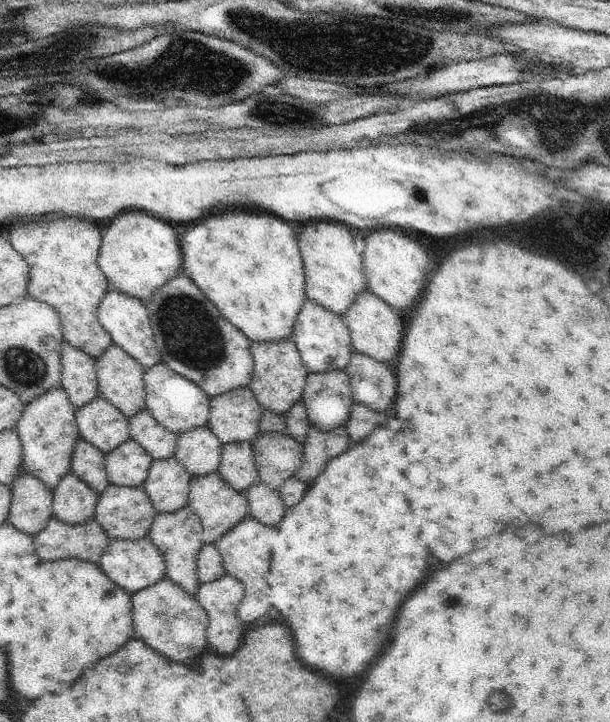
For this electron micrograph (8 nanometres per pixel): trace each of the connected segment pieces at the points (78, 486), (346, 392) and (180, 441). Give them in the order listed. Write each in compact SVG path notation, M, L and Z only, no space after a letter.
M66 472L53 490L53 516L62 523L84 524L93 518L100 497L94 488L90 488L90 484L80 480L74 472Z
M345 370L309 373L301 400L308 410L310 425L324 432L346 426L355 404L351 388Z
M207 423L178 434L174 456L192 477L206 476L218 471L222 448L222 442Z

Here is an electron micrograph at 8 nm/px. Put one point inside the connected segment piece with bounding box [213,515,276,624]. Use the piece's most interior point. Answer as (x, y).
(246, 550)

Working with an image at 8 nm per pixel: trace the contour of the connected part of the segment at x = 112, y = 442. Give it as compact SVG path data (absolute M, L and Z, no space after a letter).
M102 394L76 409L79 436L105 455L129 438L129 420Z

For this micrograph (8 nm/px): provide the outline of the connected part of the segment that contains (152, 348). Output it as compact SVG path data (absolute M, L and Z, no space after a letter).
M110 288L98 306L97 315L98 322L110 334L112 342L118 344L122 350L126 350L126 354L138 360L138 363L142 364L145 369L161 362L146 302Z

